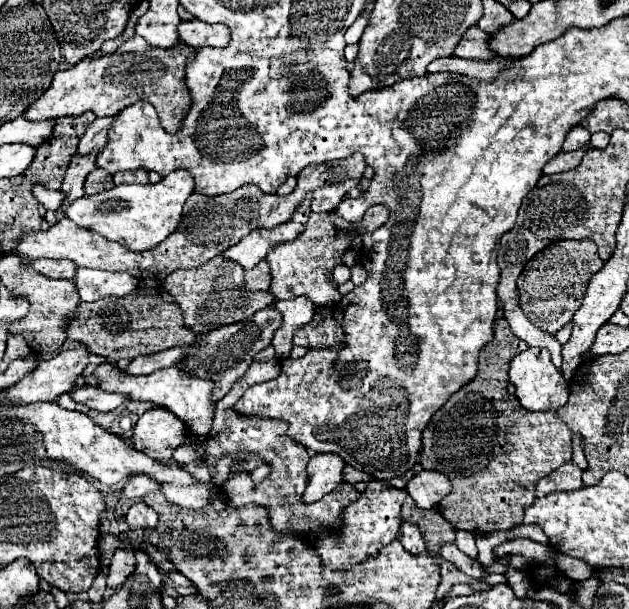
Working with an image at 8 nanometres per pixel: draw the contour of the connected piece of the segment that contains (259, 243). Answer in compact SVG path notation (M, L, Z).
M302 200L302 204L296 208L294 216L278 228L250 232L248 236L244 236L244 240L240 240L232 248L228 248L224 252L224 258L238 262L244 270L254 268L260 260L266 258L270 248L274 248L276 244L296 240L298 234L302 234L302 230L306 228L308 214L310 214L310 204L312 204L310 200Z

